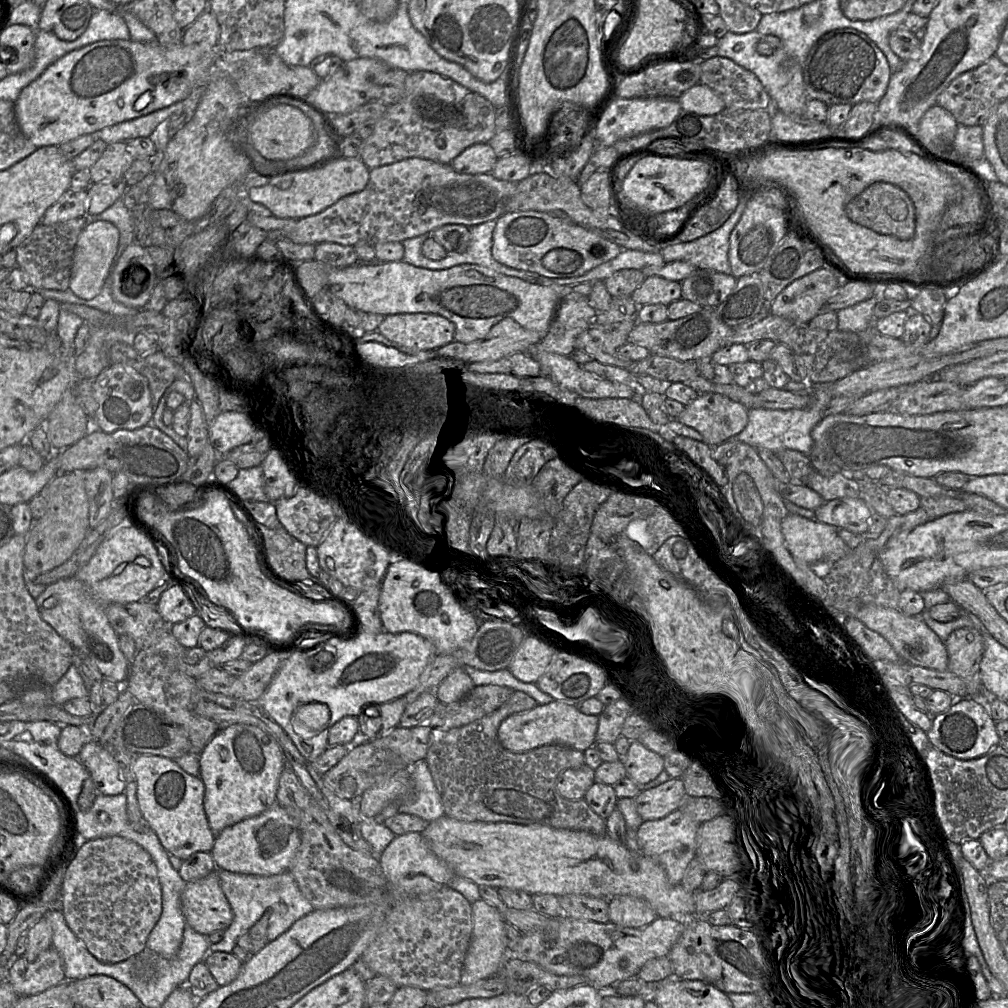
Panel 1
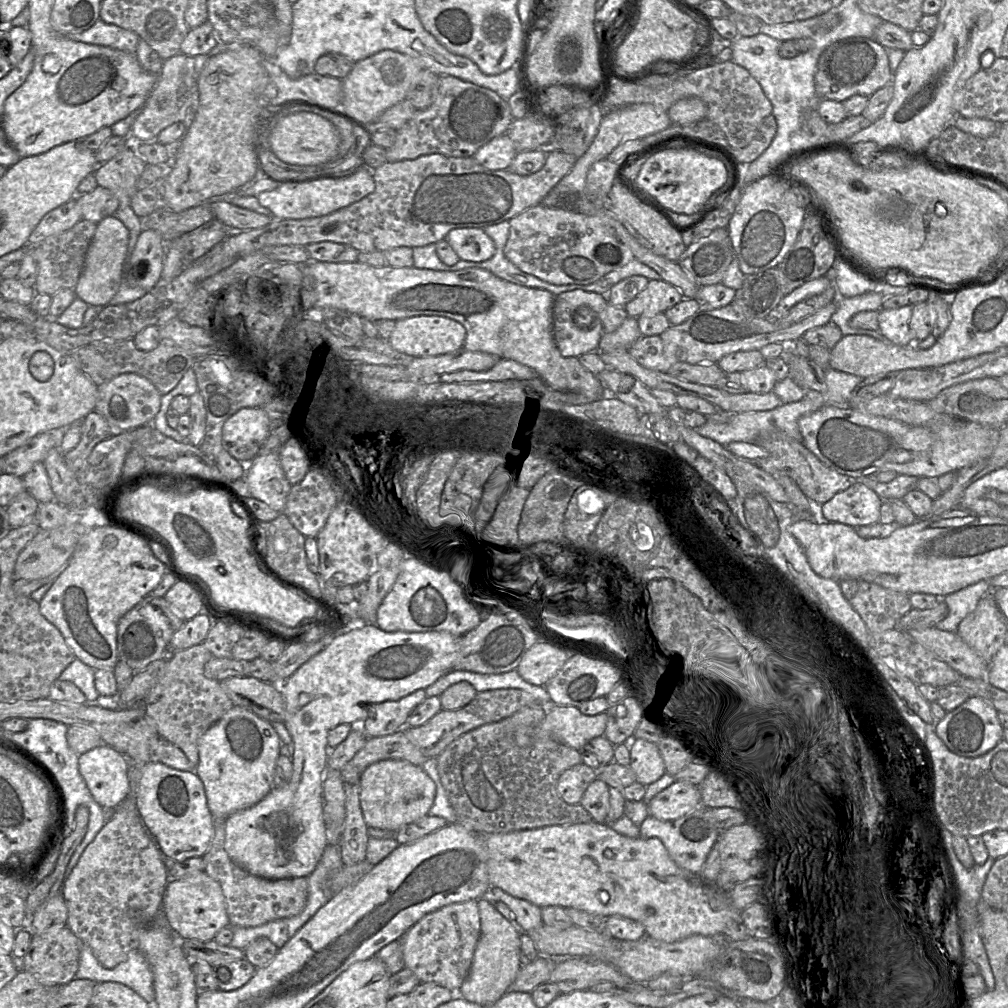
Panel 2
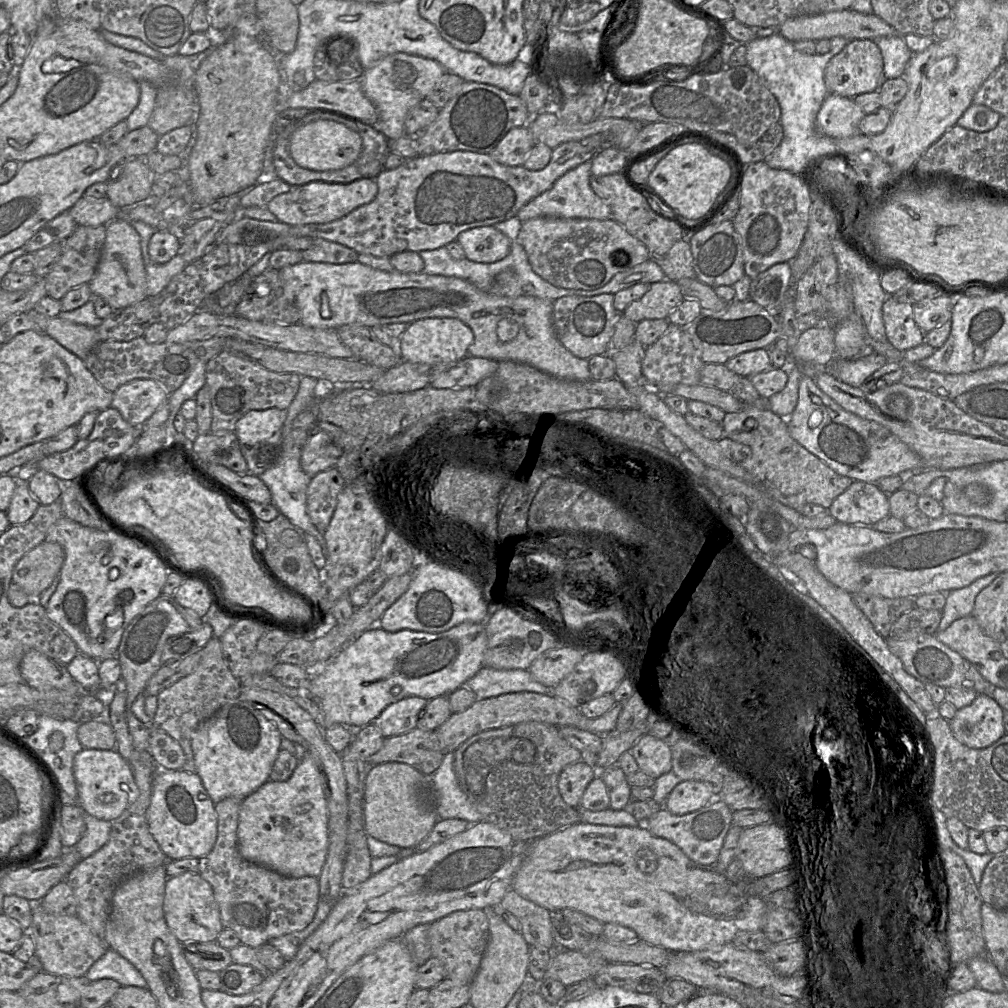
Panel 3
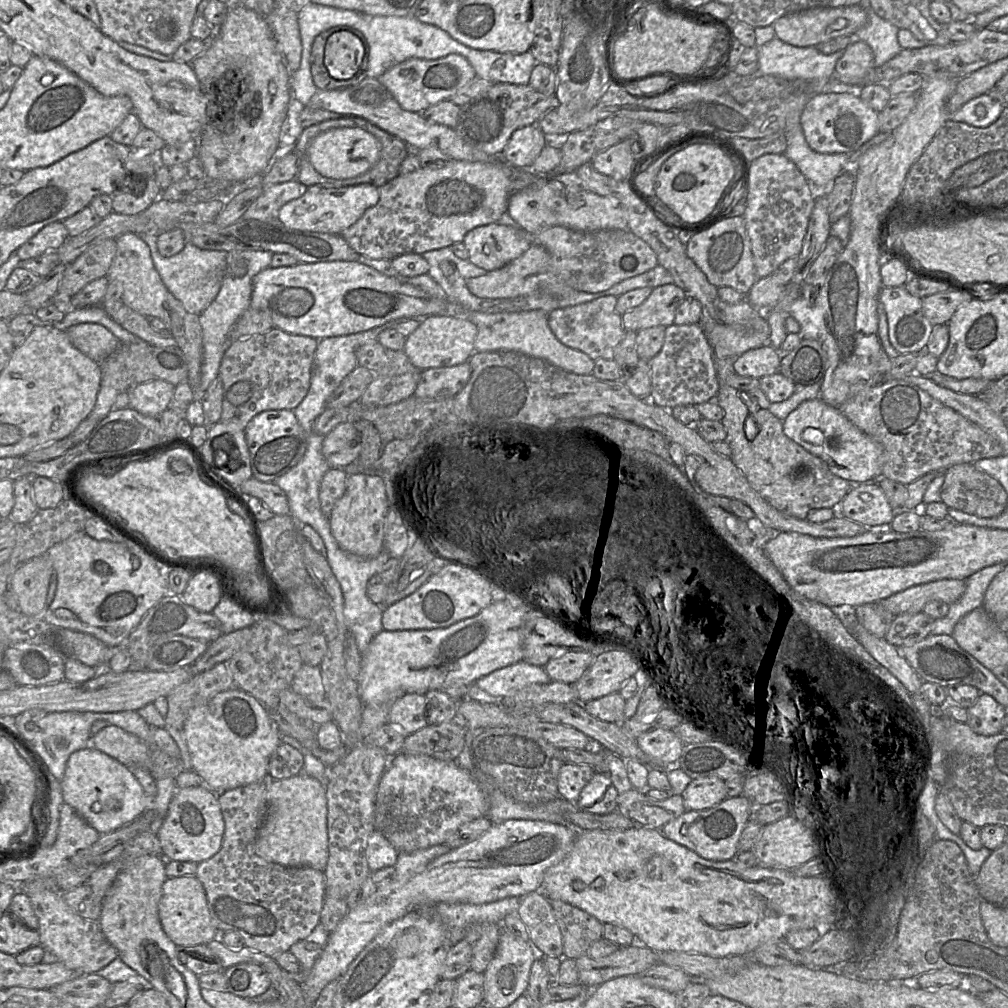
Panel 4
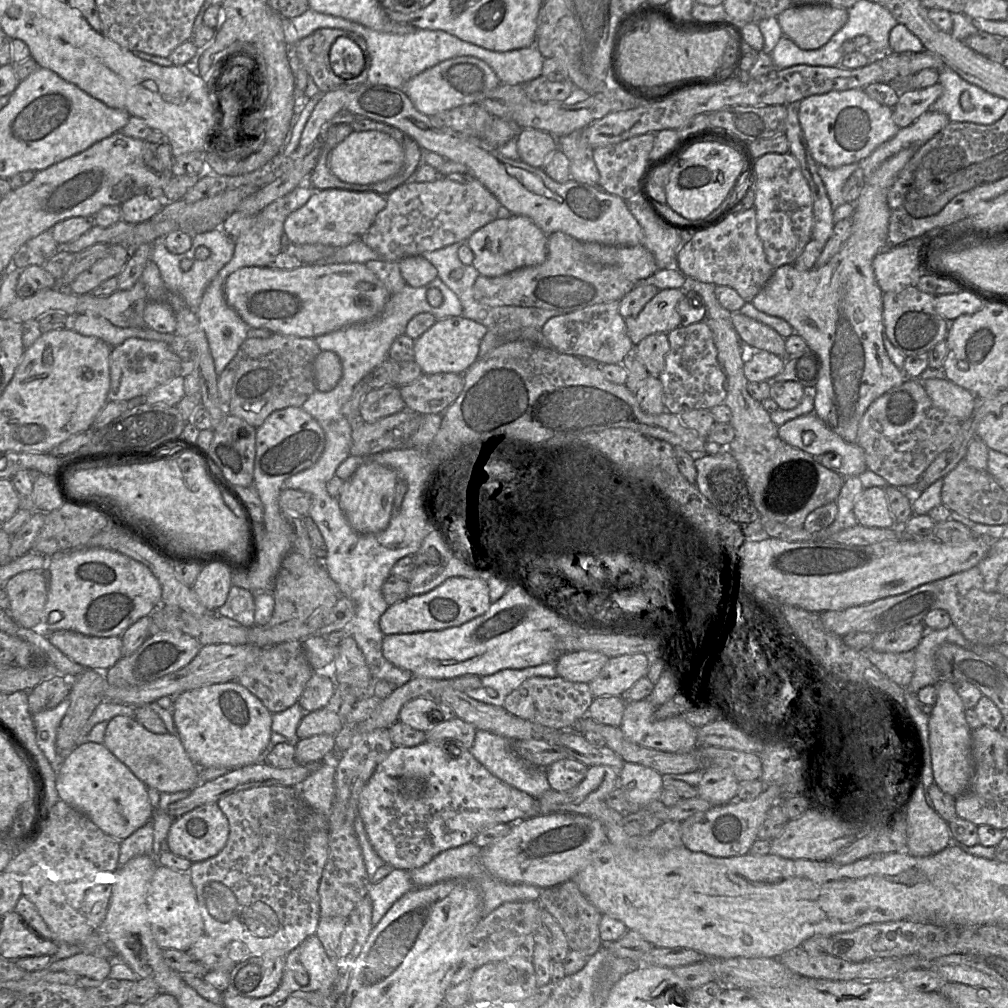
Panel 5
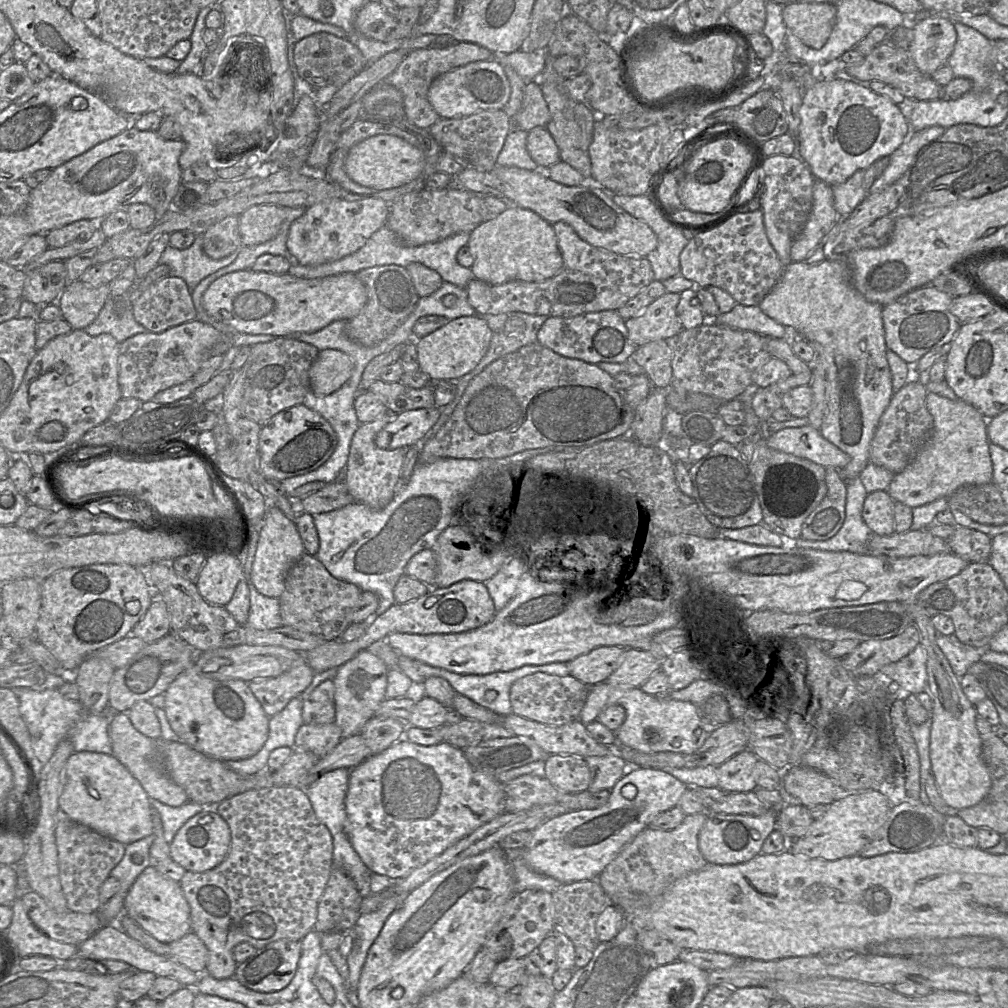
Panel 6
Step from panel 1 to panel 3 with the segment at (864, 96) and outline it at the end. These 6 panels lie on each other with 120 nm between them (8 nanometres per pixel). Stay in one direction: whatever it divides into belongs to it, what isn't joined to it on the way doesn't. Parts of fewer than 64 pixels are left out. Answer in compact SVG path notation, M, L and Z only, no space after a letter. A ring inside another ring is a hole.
M870 39L850 40L827 64L824 72L828 93L854 98L863 93L878 91L883 75L883 57L879 47Z

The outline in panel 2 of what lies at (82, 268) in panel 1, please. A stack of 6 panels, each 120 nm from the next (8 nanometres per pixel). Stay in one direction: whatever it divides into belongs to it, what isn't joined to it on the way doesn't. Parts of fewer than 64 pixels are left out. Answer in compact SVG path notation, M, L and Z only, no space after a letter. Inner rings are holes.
M114 215L105 217L96 224L95 234L86 253L84 267L74 287L76 298L89 306L105 307L109 305L123 283L123 268L128 256L129 230Z

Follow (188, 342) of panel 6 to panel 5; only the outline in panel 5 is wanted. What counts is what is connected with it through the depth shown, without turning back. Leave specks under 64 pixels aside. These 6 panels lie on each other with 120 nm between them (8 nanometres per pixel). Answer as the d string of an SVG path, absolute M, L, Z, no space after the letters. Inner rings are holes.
M129 338L112 347L110 353L110 387L108 401L128 401L138 396L146 396L157 386L178 375L183 375L183 363L170 347L161 341Z

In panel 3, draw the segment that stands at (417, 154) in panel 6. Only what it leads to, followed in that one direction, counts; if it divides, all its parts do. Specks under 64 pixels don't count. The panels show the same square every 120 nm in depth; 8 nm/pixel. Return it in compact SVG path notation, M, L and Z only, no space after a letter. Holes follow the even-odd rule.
M330 119L313 120L297 128L290 136L289 152L297 165L316 172L334 171L351 165L362 150L358 132Z

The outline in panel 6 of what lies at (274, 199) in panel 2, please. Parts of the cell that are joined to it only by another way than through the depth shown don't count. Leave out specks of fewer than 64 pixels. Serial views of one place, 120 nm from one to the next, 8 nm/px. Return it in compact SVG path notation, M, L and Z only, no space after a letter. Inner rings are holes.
M344 195L314 204L290 226L287 249L305 266L339 260L360 249L367 240L386 224L390 205L371 196Z

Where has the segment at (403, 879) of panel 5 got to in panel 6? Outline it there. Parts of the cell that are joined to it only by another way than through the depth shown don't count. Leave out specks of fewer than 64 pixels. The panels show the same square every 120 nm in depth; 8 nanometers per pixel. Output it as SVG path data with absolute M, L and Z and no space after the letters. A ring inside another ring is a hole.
M397 893L391 895L379 909L361 914L356 922L353 929L355 934L353 949L347 957L349 978L348 982L345 982L345 988L349 988L348 1000L356 1007L360 1007L357 988L368 951L386 920L404 902L407 895Z

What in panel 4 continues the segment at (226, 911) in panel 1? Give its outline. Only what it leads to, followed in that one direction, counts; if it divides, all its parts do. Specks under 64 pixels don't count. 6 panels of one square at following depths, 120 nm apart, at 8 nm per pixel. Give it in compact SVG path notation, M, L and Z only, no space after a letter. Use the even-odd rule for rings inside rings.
M196 876L167 877L162 885L158 915L163 930L177 946L207 944L219 937L210 915L205 890Z

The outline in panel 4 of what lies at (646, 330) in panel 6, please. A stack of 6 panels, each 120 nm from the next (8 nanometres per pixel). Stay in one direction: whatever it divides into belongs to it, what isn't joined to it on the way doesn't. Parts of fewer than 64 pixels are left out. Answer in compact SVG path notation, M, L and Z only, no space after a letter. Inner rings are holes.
M674 283L653 288L641 305L621 316L625 331L638 332L654 326L668 327L674 324L676 309L686 297L685 291Z

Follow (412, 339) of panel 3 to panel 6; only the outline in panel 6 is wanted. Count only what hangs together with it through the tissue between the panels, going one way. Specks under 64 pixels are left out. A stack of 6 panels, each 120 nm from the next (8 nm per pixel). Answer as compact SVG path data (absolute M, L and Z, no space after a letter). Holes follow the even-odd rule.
M478 314L449 320L432 333L416 339L420 370L432 381L457 379L470 372L480 362L489 348L492 331Z

